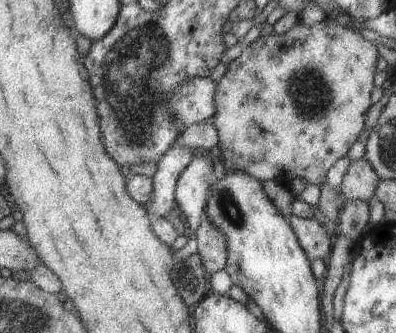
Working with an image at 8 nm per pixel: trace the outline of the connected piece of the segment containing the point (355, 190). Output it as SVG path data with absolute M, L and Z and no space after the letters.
M364 158L350 161L338 188L339 193L344 202L352 200L367 202L374 195L378 180L376 172Z

